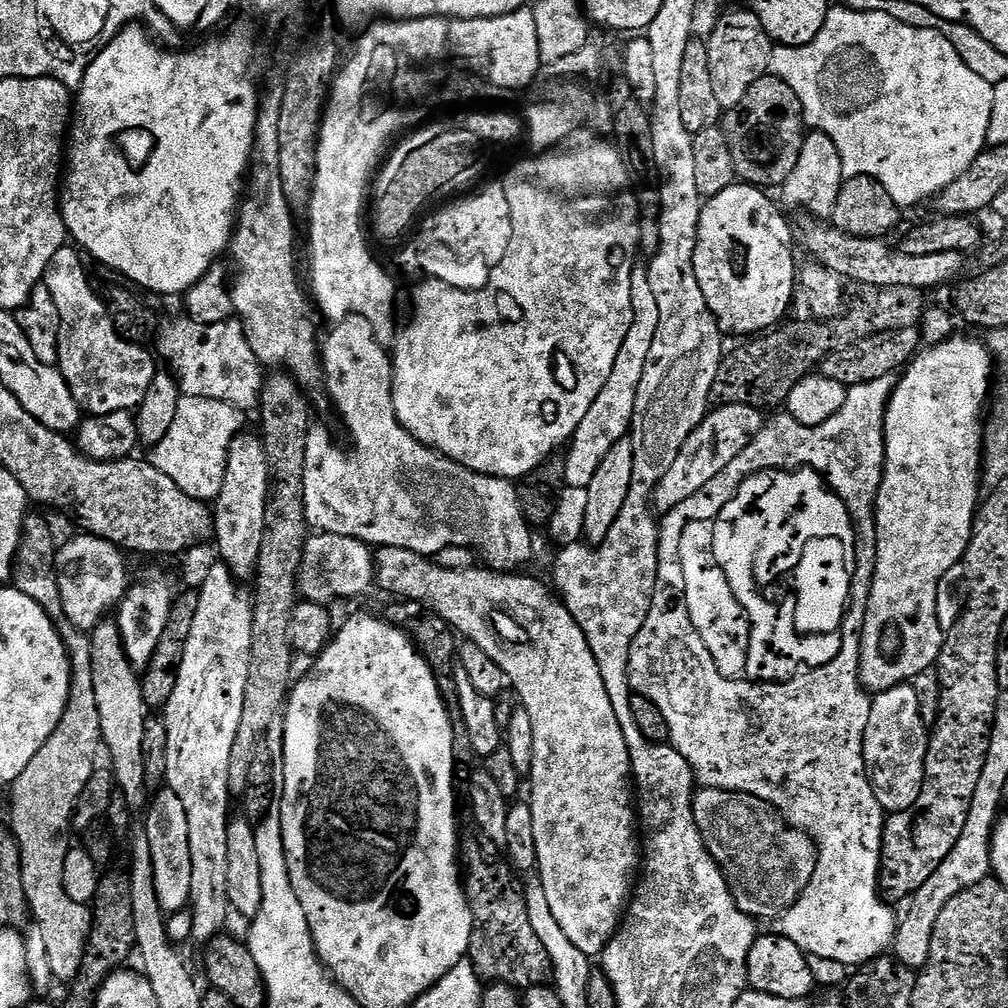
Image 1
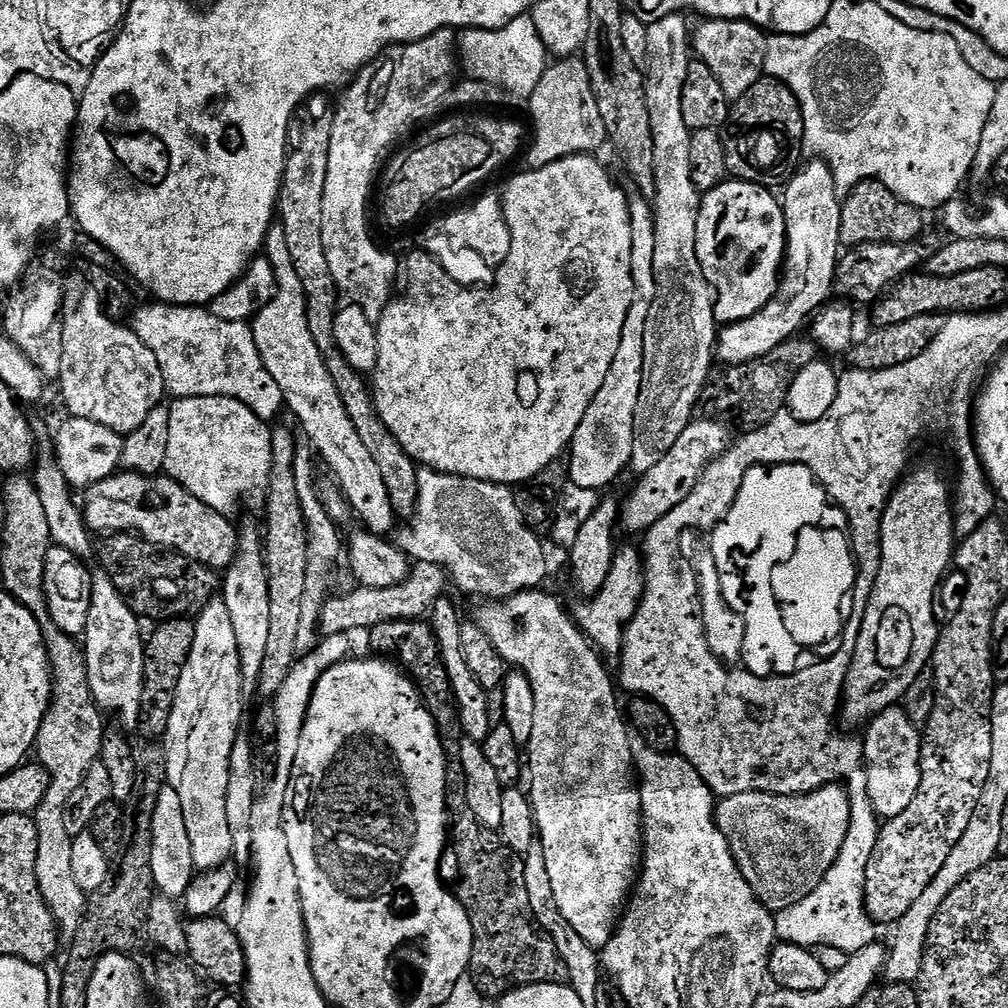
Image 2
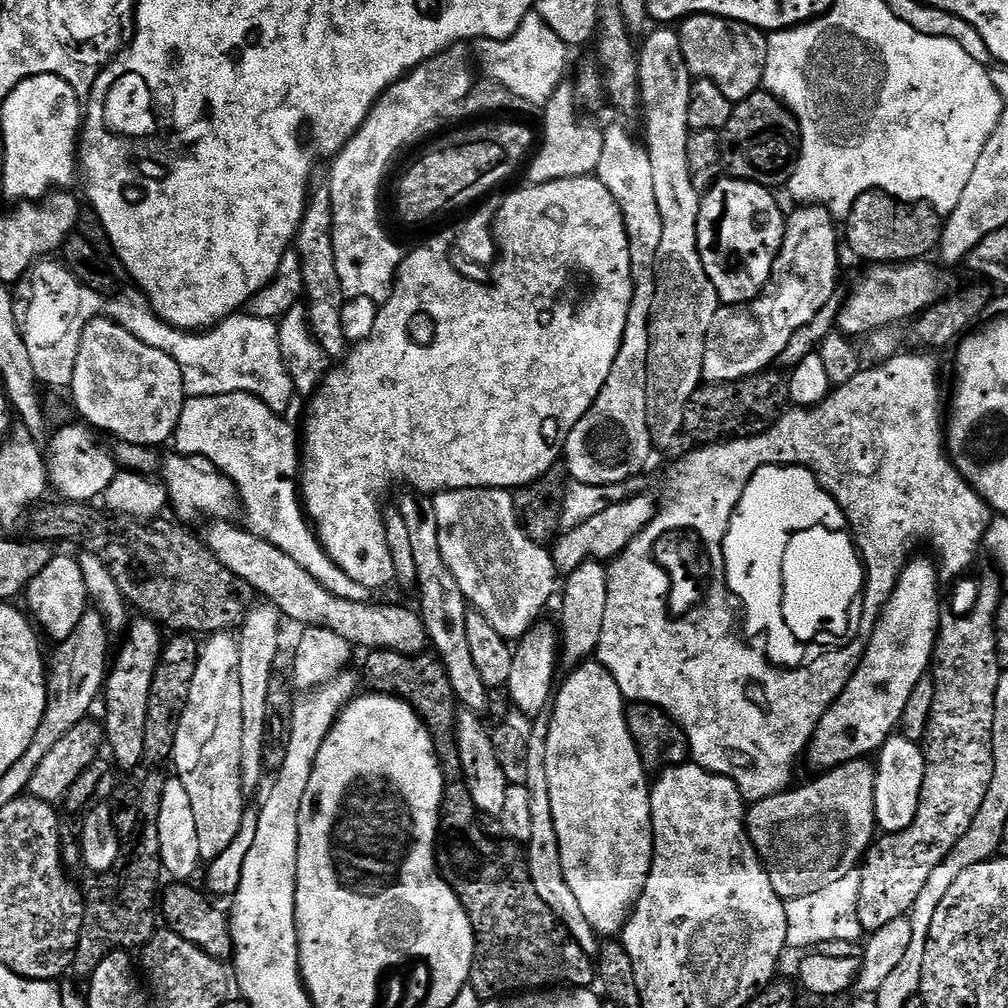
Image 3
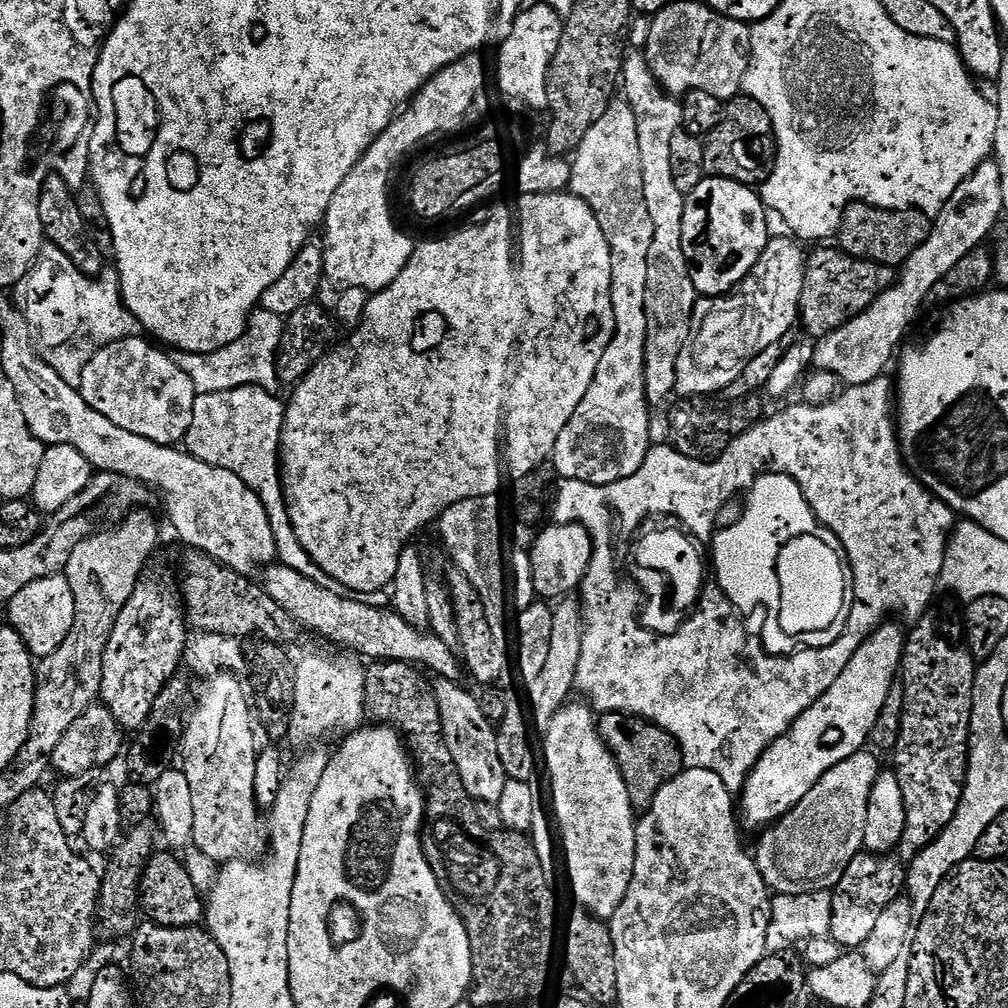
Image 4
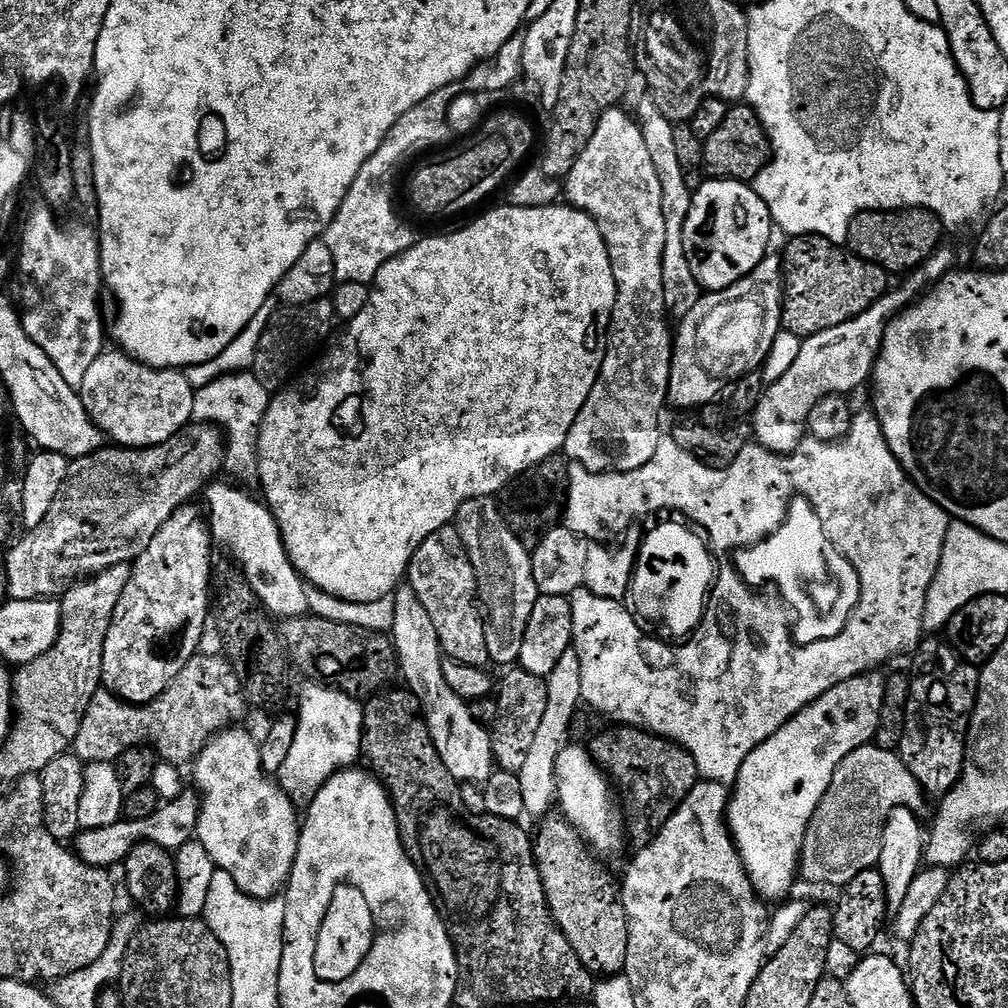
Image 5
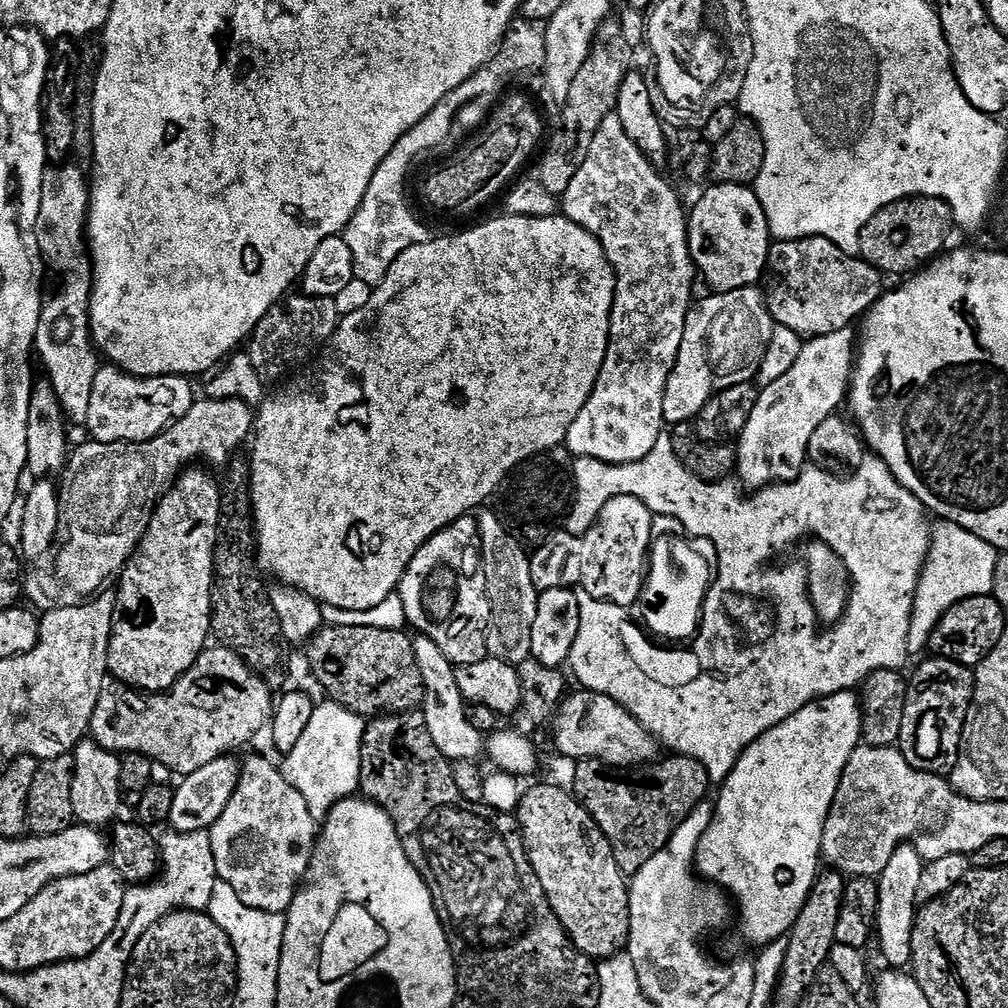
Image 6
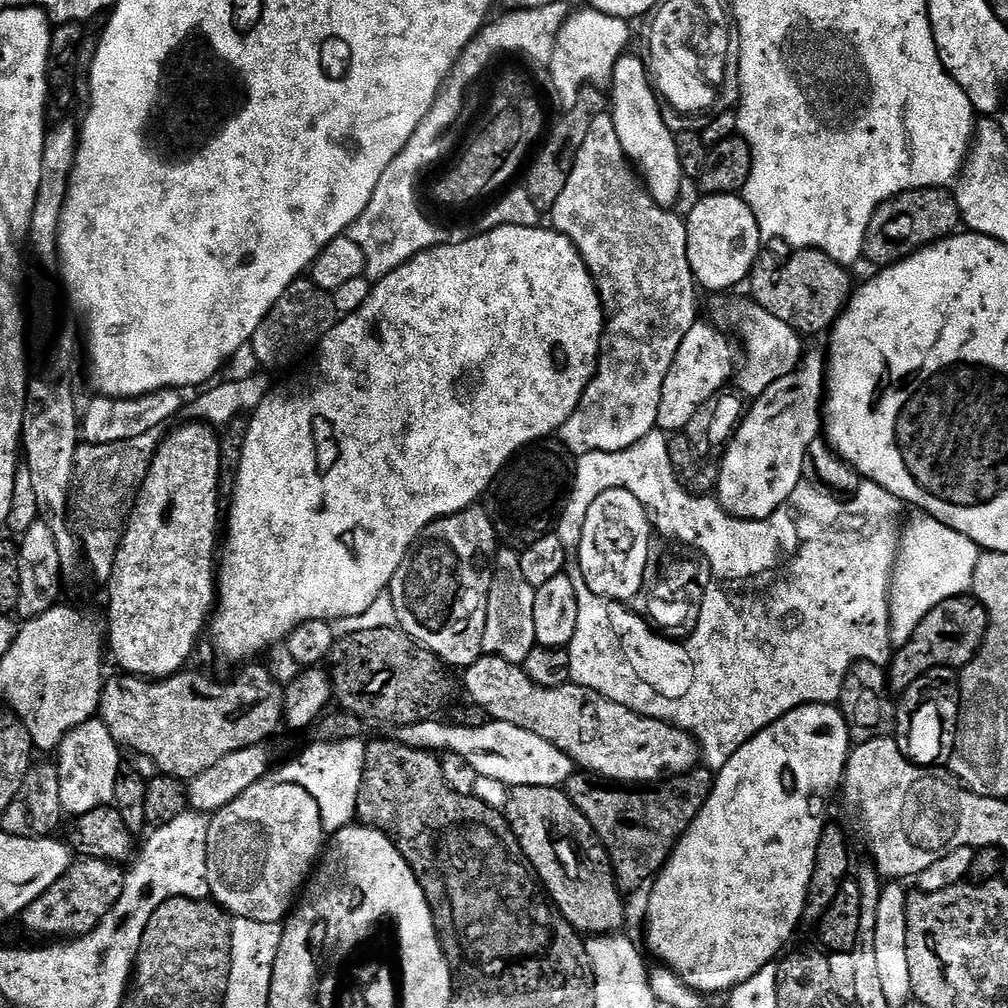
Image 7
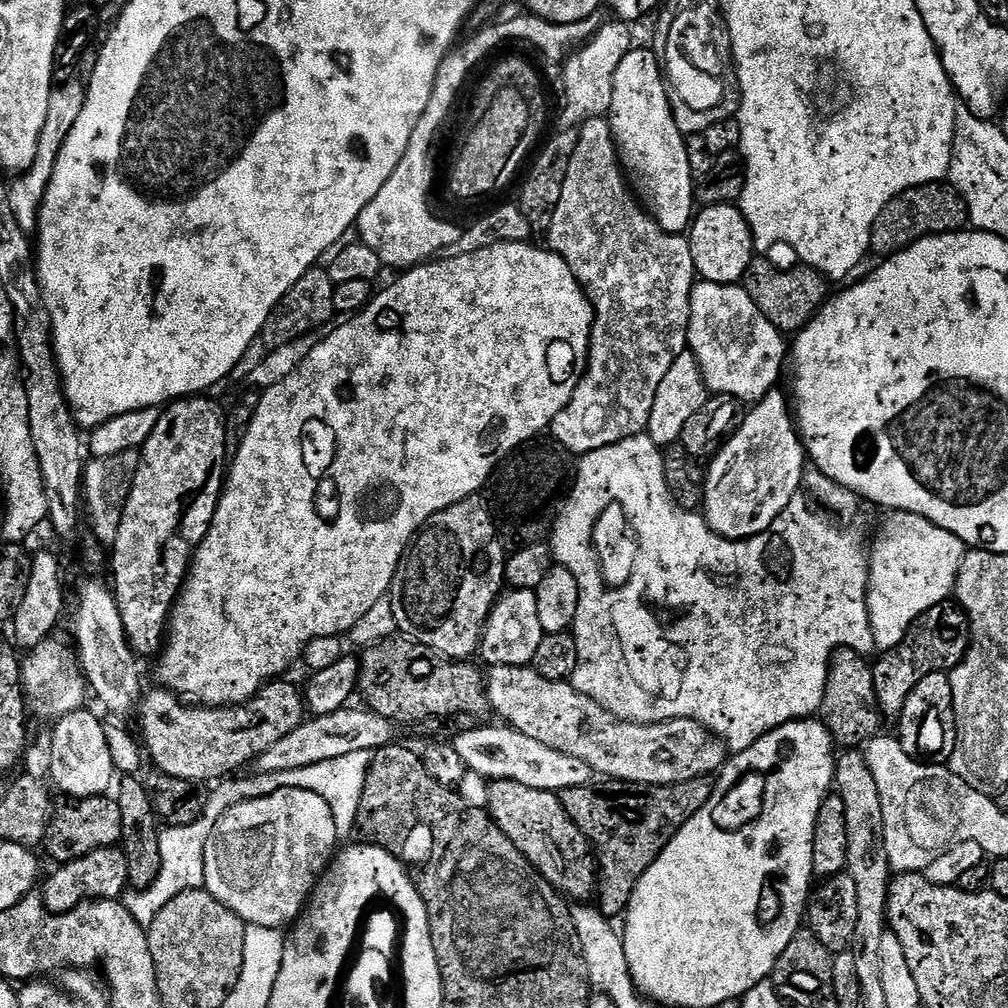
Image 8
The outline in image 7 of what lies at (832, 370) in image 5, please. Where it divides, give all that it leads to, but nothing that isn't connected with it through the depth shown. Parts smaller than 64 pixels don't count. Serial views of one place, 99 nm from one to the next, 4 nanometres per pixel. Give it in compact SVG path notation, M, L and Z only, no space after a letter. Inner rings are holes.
M810 351L800 360L799 364L796 365L796 368L792 370L791 373L780 377L772 384L766 388L764 393L759 397L753 399L751 403L752 408L749 412L745 413L745 416L741 419L740 423L737 425L732 440L729 442L726 452L722 458L722 462L719 461L719 478L717 480L716 487L714 489L714 494L719 504L723 509L734 518L739 520L764 520L766 517L769 517L770 514L777 511L777 509L787 503L787 500L794 492L794 490L802 483L805 479L804 476L804 466L806 470L806 457L808 455L808 447L812 442L814 442L822 432L822 399L826 394L826 356L823 351L812 352Z

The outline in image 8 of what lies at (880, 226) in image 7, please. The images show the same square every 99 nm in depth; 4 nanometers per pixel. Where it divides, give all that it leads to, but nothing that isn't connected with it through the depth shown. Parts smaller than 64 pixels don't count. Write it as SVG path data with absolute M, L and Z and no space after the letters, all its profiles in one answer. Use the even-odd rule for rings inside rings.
M948 182L923 184L895 196L878 214L872 227L871 251L887 258L910 247L914 241L944 232L959 232L969 223L968 207L959 192Z

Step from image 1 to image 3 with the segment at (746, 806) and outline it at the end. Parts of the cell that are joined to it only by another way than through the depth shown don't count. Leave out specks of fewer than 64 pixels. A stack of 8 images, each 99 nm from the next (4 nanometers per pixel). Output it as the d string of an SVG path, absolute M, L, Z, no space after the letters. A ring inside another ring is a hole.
M867 759L851 760L849 764L841 764L839 768L825 771L821 776L824 777L817 784L810 785L805 796L797 798L796 809L793 810L792 816L786 817L781 824L778 817L772 816L768 820L769 828L767 828L764 824L756 824L760 820L758 813L749 811L746 816L747 823L751 825L750 839L755 844L757 852L767 853L768 840L772 840L772 853L766 856L768 877L774 890L785 902L814 894L815 891L829 887L832 883L857 871L862 857L869 851L878 832L874 810L876 769Z

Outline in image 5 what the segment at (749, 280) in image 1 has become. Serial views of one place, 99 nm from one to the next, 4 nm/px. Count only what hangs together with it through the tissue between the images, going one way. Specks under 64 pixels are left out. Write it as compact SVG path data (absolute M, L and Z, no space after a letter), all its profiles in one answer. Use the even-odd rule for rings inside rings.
M708 178L693 192L696 193L692 205L686 208L682 225L683 263L701 289L720 292L750 275L769 255L768 243L774 233L772 215L766 202L758 198L755 187L743 180Z

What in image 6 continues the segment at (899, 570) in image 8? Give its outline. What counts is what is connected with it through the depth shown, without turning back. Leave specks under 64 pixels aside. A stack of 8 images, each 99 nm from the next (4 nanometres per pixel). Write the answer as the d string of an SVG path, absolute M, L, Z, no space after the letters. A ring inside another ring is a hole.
M940 522L931 529L928 550L920 569L920 579L916 582L916 593L912 598L912 611L908 622L908 651L916 654L927 647L928 639L932 636L934 626L958 602L975 596L987 596L992 592L993 578L996 577L997 549L991 548L982 538L962 530L962 526Z

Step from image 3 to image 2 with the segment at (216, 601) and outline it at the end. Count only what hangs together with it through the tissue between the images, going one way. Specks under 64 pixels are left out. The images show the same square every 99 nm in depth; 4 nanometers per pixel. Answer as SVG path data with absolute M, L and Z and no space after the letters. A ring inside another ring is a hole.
M118 532L105 540L108 541L101 548L99 545L98 560L100 556L103 571L108 573L112 585L137 617L149 616L155 622L191 617L199 613L221 587L221 577L213 569L186 558L181 552L169 552L130 532Z

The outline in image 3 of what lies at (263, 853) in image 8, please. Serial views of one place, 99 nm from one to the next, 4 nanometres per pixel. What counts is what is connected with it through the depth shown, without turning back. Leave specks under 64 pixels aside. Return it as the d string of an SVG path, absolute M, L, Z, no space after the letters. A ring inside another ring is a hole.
M222 631L209 635L208 641L203 641L196 658L190 698L180 715L171 758L171 763L176 764L175 775L186 786L190 806L194 806L194 826L198 826L198 846L204 858L219 856L230 842L234 842L246 807L246 793L242 786L242 682L238 680L240 645L235 635L228 635L227 631Z

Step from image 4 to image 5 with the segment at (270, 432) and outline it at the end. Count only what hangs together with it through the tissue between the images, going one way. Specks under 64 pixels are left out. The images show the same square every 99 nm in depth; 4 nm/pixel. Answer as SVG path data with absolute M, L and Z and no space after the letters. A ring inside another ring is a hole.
M251 371L234 372L196 389L192 415L199 423L219 426L222 429L226 437L224 468L232 476L241 476L248 480L257 475L260 424L264 421L269 399L269 389L264 388Z

